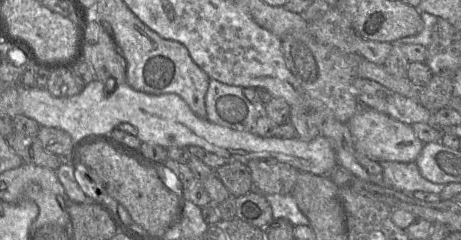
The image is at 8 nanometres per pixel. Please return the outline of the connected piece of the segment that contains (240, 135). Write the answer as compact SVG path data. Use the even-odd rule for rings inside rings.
M95 79L87 84L81 93L71 97L55 97L47 89L18 86L18 104L21 107L21 115L32 118L40 126L62 129L74 141L110 133L121 123L128 123L136 129L135 136L142 143L153 143L164 148L199 146L208 152L241 162L275 159L295 167L300 172L319 176L327 176L337 167L334 148L323 135L311 141L303 141L297 137L265 138L253 132L233 130L198 117L177 94L152 95L136 91L127 83L119 84L113 91L108 92L105 84Z

